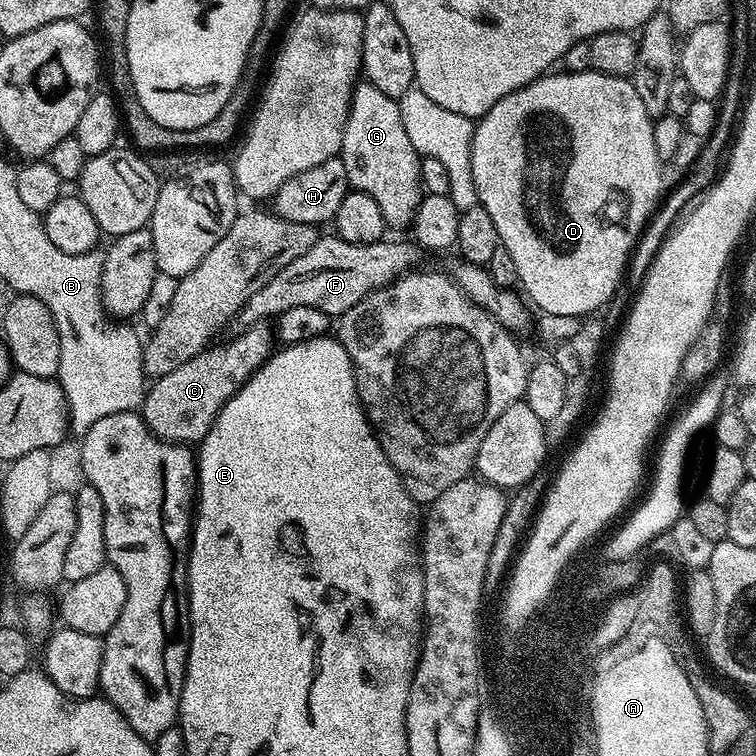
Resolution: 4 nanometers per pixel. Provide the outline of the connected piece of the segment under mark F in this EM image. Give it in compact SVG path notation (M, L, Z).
M335 234L321 235L302 258L294 258L290 266L278 270L262 290L248 299L236 316L235 327L240 330L252 328L281 316L293 306L314 306L330 318L339 318L362 302L362 298L400 279L415 265L412 263L422 255L421 249L415 243L407 243L395 244L391 238L385 238L373 244L355 244Z

